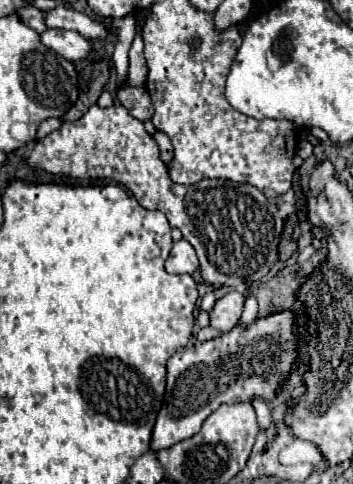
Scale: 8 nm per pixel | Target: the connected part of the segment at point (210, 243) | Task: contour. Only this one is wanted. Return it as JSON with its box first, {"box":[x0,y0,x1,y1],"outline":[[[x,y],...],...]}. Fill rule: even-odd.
{"box":[27,105,285,287],"outline":[[[91,105],[89,111],[79,121],[63,123],[57,131],[37,141],[35,149],[27,157],[27,165],[43,173],[49,173],[57,179],[73,179],[73,181],[105,179],[109,183],[123,185],[137,199],[141,207],[163,211],[169,225],[177,227],[183,233],[183,239],[189,241],[197,251],[201,265],[199,267],[201,279],[207,285],[239,287],[239,285],[259,283],[279,259],[279,241],[283,235],[285,221],[281,219],[279,213],[275,213],[277,207],[269,203],[269,199],[259,189],[247,183],[233,183],[225,179],[203,179],[195,185],[173,183],[169,179],[165,161],[159,157],[159,147],[155,139],[143,129],[143,123],[139,119],[129,115],[129,111],[123,105],[111,105],[107,109]]]}

